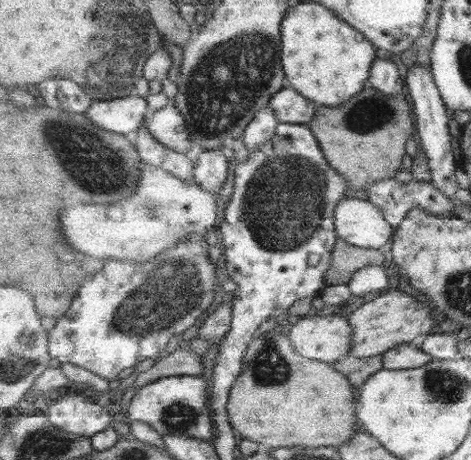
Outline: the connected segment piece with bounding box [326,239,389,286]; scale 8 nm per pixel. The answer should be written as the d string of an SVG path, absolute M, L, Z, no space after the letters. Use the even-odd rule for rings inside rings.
M338 240L332 253L332 268L326 274L326 286L349 284L357 270L366 266L387 265L389 261L380 249L371 249Z

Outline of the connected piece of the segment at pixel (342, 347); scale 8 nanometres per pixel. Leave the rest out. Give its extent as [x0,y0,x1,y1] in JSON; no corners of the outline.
[287,314,354,364]

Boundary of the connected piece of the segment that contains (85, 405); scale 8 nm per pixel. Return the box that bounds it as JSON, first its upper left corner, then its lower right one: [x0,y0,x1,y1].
[48,392,115,438]

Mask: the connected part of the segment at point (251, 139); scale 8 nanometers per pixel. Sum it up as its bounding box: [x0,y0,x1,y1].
[243,107,280,154]

